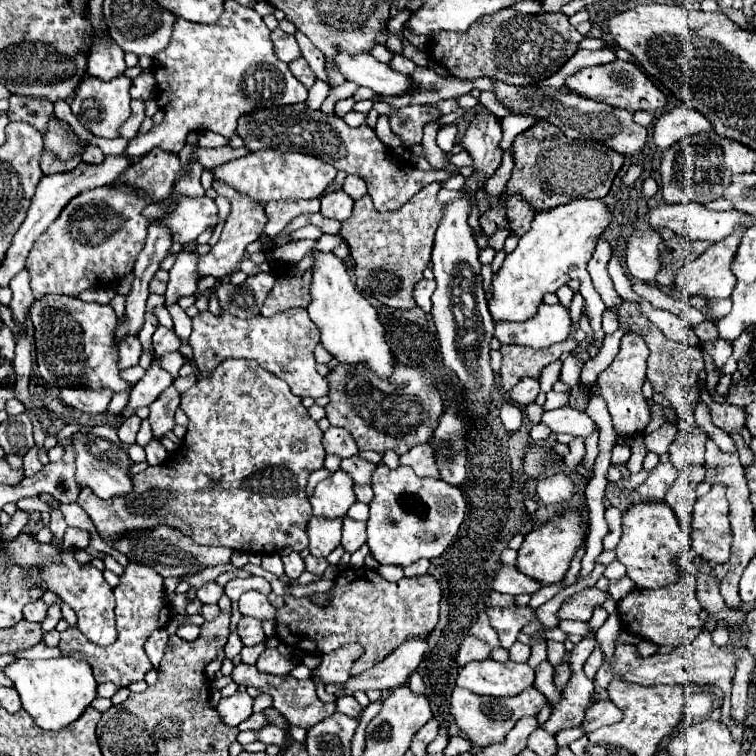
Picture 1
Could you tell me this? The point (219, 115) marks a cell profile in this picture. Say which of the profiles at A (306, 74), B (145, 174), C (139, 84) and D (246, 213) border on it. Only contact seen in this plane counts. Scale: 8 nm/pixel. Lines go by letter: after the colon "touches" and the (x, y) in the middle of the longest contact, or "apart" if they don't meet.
A: touches (296, 77)
B: touches (161, 149)
C: touches (156, 81)
D: apart

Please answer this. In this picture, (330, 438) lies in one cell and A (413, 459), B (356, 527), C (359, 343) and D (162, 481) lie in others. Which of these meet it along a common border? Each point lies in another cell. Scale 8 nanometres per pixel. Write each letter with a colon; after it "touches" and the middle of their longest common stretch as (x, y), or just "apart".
A: apart
B: apart
C: apart
D: touches (322, 443)

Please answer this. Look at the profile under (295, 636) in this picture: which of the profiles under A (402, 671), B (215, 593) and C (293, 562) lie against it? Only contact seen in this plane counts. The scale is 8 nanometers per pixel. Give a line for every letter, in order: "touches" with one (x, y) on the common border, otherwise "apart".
A: touches (388, 654)
B: apart
C: apart

